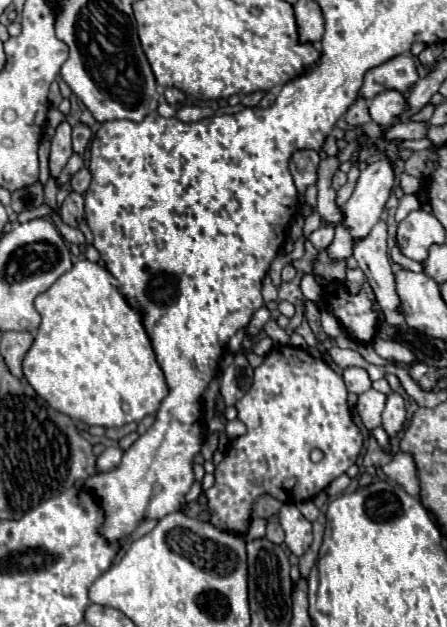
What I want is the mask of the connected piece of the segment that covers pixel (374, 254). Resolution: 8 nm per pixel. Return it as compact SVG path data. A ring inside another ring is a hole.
M378 222L368 238L362 238L356 242L354 258L360 266L360 270L366 274L376 300L380 302L386 322L388 324L404 324L404 316L400 314L400 300L396 298L396 284L394 284L394 274L390 268L390 256L386 248L386 222Z

